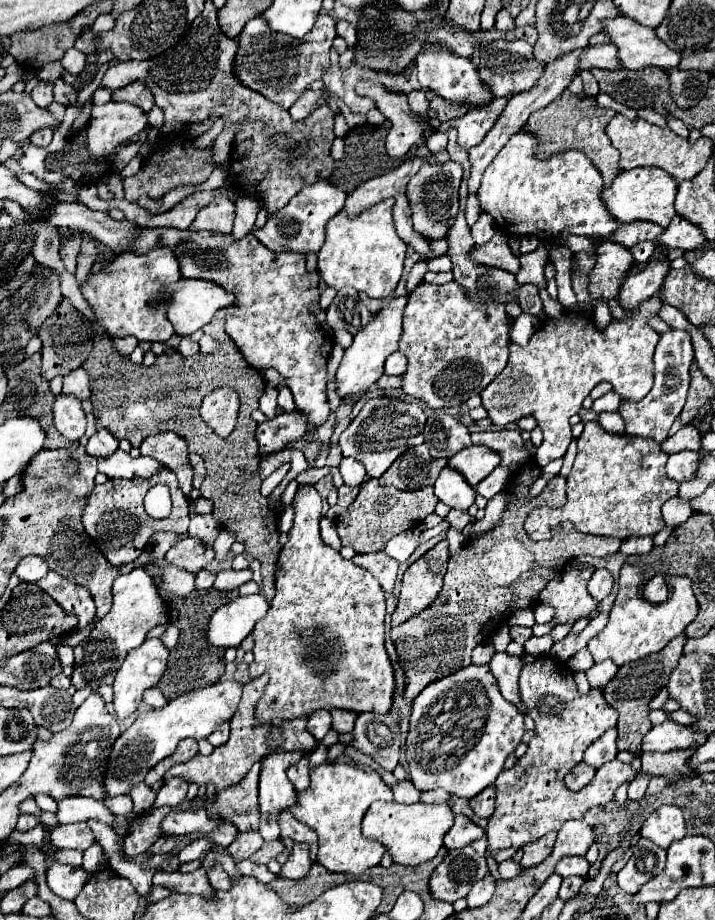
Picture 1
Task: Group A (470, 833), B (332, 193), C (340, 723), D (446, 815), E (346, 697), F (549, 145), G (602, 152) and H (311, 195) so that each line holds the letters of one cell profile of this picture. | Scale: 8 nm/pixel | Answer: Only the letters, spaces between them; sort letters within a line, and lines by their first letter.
A
B H
C
D
E
F G

